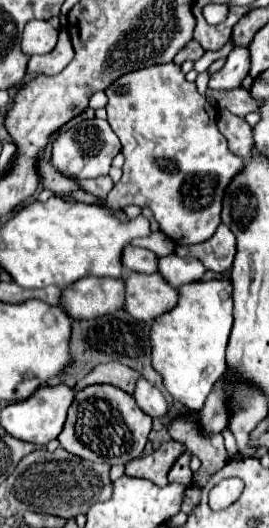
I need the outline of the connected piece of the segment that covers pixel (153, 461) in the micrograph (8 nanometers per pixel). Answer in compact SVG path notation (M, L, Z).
M179 441L163 443L153 453L149 453L145 457L139 457L135 461L129 461L125 473L131 475L131 477L149 479L151 483L163 487L163 485L167 485L167 473L169 473L169 469L177 461L177 457L183 455L183 451L187 451L187 449Z

